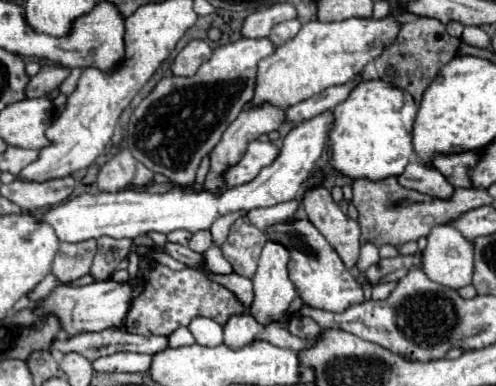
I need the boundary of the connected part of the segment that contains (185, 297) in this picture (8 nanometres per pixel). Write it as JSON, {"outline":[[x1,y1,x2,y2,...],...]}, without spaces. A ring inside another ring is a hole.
{"outline":[[146,259,140,261,140,269,144,271,144,277,148,281,146,281,144,293,134,301,134,305,126,317,128,333,168,337,172,331,176,331,182,325,188,325,190,319,198,317,198,315,210,317,210,319,218,321,220,325,224,325,230,315,244,313,244,307,236,301,236,297,228,289,208,281,206,275,196,269,172,271,160,263,156,263,156,267,150,269]]}

